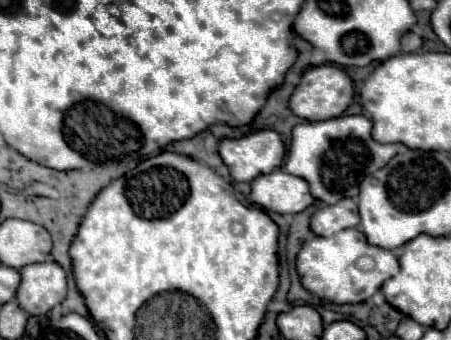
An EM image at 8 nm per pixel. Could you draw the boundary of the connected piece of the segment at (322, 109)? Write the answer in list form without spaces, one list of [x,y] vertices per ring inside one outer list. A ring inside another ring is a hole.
[[[320,65],[310,67],[304,71],[300,85],[296,87],[294,95],[290,97],[290,109],[294,115],[308,119],[308,121],[326,121],[330,117],[340,117],[354,99],[354,81],[350,75],[336,65]]]

